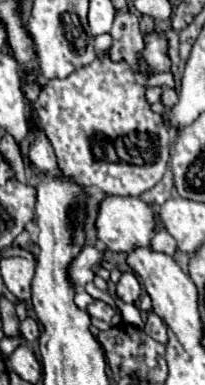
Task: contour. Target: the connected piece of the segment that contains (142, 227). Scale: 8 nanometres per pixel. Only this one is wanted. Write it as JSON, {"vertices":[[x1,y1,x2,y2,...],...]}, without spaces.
{"vertices":[[107,196,101,200,97,210,97,238,113,252,129,252,137,246,147,246,153,238,155,224,153,224,153,210,139,198,121,198,121,196]]}

